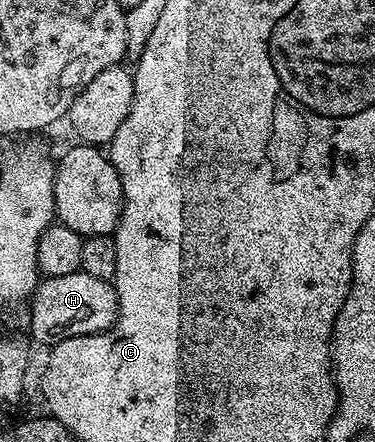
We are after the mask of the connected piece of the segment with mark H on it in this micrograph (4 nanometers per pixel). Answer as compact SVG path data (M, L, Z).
M82 272L44 277L32 292L31 305L32 318L28 321L32 328L31 340L51 347L62 339L104 333L112 328L116 321L116 286L111 281L94 279L94 275Z

